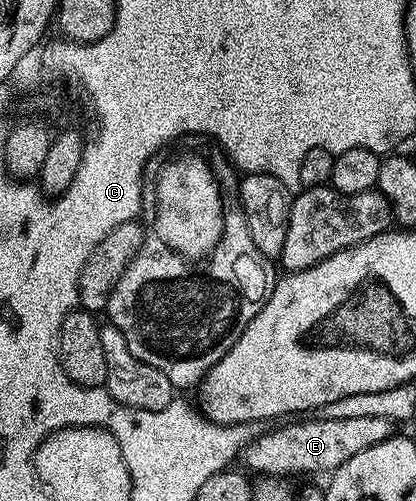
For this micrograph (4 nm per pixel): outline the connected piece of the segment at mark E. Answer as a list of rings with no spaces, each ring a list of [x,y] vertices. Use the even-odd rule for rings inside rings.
[[[316,416],[311,419],[295,419],[283,423],[280,429],[268,428],[260,437],[246,445],[241,454],[242,468],[255,475],[287,479],[290,473],[330,474],[341,467],[353,455],[377,447],[385,439],[396,436],[396,422],[380,416],[360,416],[355,419],[327,419]]]

